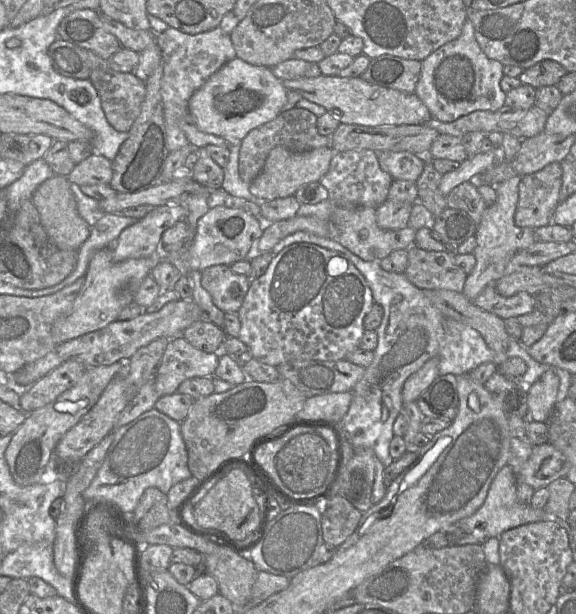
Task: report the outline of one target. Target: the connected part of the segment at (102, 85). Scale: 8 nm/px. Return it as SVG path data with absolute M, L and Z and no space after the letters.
M85 50L91 67L89 80L96 89L101 106L109 124L119 132L128 132L138 117L145 97L145 84L133 73L120 73L113 71L107 60L95 53Z

